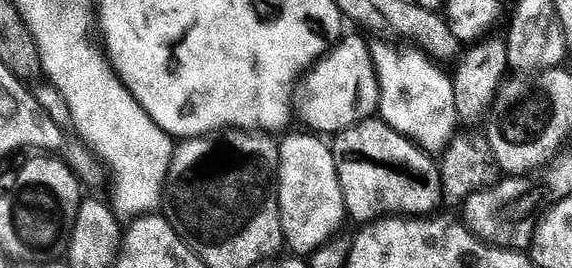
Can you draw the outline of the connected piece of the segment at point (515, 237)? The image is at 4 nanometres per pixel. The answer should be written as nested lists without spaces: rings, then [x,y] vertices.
[[[504,177],[495,187],[482,192],[471,192],[464,203],[463,226],[475,239],[490,247],[503,247],[506,251],[527,252],[532,245],[537,220],[532,219],[536,206],[544,195],[532,188],[528,177]]]

